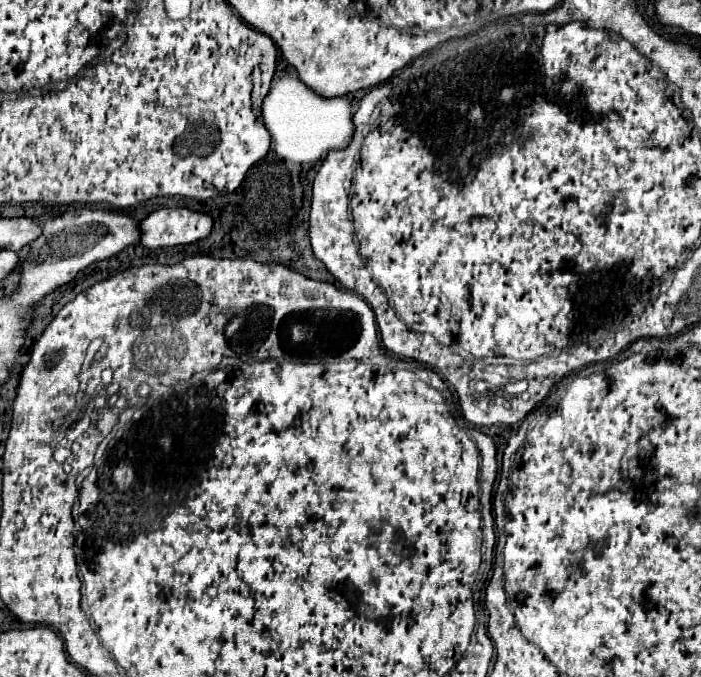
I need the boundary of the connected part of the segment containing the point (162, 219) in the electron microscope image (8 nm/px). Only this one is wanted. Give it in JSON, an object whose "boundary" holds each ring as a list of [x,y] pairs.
{"boundary":[[[159,209],[141,221],[141,245],[149,249],[187,245],[205,239],[213,229],[213,217],[193,209]]]}

